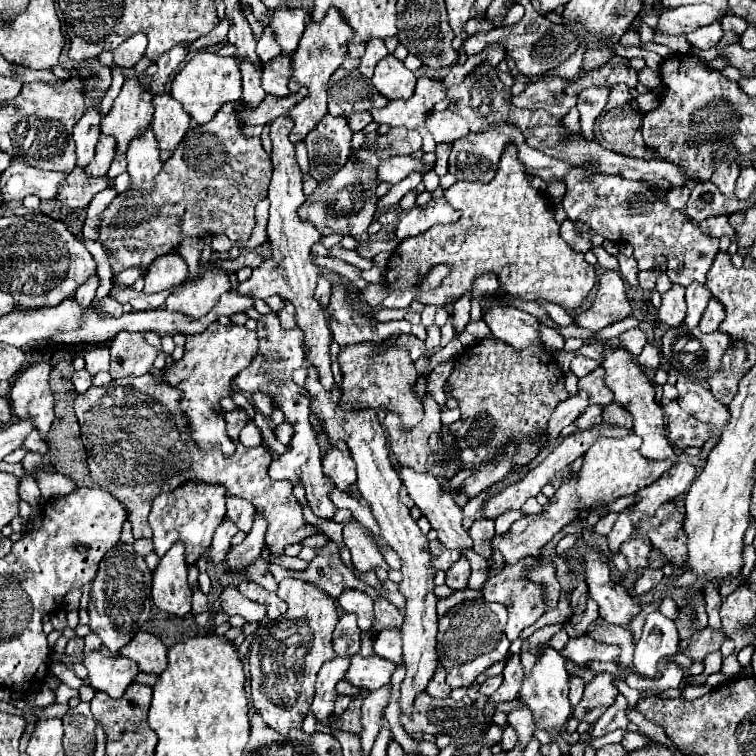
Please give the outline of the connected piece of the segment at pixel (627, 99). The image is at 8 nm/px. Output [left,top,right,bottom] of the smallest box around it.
[594,85,656,159]

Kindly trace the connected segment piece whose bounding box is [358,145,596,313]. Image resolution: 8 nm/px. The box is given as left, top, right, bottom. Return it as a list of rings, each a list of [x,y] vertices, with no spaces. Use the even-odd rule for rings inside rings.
[[[508,145],[496,177],[488,183],[466,183],[466,181],[456,181],[450,189],[444,191],[444,197],[450,205],[454,205],[454,209],[462,211],[462,217],[456,223],[450,225],[436,225],[432,229],[428,229],[422,235],[404,239],[402,245],[398,245],[388,261],[388,269],[384,275],[384,283],[368,283],[366,289],[360,291],[358,301],[364,301],[368,307],[380,307],[382,301],[386,299],[386,295],[390,291],[396,289],[412,289],[416,293],[416,301],[424,303],[424,305],[436,305],[436,307],[446,307],[454,301],[458,301],[462,295],[470,293],[472,295],[472,283],[478,275],[484,273],[494,273],[498,277],[498,291],[494,295],[484,295],[484,299],[480,301],[482,309],[488,309],[492,301],[498,301],[500,305],[510,305],[512,297],[520,297],[524,301],[550,301],[560,305],[562,309],[574,313],[576,309],[582,307],[582,303],[586,301],[588,293],[592,291],[594,283],[596,283],[596,271],[592,265],[588,265],[584,261],[584,253],[576,253],[572,251],[572,247],[560,237],[560,225],[554,221],[554,213],[548,205],[548,199],[536,191],[530,185],[530,175],[524,173],[524,165],[518,161],[516,157],[516,147]],[[436,265],[448,265],[450,273],[448,277],[442,279],[440,287],[422,293],[420,285],[424,281],[424,277],[436,267]]]

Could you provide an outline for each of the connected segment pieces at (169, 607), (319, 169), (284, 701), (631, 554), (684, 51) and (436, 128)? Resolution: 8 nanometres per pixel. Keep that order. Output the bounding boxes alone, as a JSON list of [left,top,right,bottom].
[[152,543,190,617],[306,115,352,175],[250,579,338,735],[618,537,652,571],[654,33,691,55],[426,109,470,143]]

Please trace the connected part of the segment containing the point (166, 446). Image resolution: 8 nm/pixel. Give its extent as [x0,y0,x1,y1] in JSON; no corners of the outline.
[74,375,316,555]

